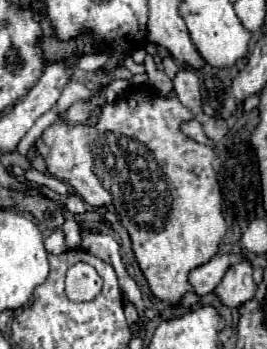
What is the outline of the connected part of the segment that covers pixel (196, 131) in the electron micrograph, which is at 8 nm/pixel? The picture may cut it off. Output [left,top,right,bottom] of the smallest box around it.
[181,120,213,146]

